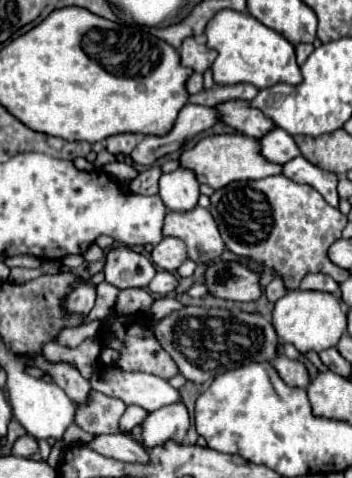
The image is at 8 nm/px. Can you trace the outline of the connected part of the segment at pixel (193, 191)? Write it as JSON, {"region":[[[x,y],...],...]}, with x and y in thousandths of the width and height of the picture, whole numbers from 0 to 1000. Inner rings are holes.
{"region":[[[503,351],[497,360],[457,368],[452,410],[480,439],[543,439],[565,414],[565,381],[543,356]]]}

